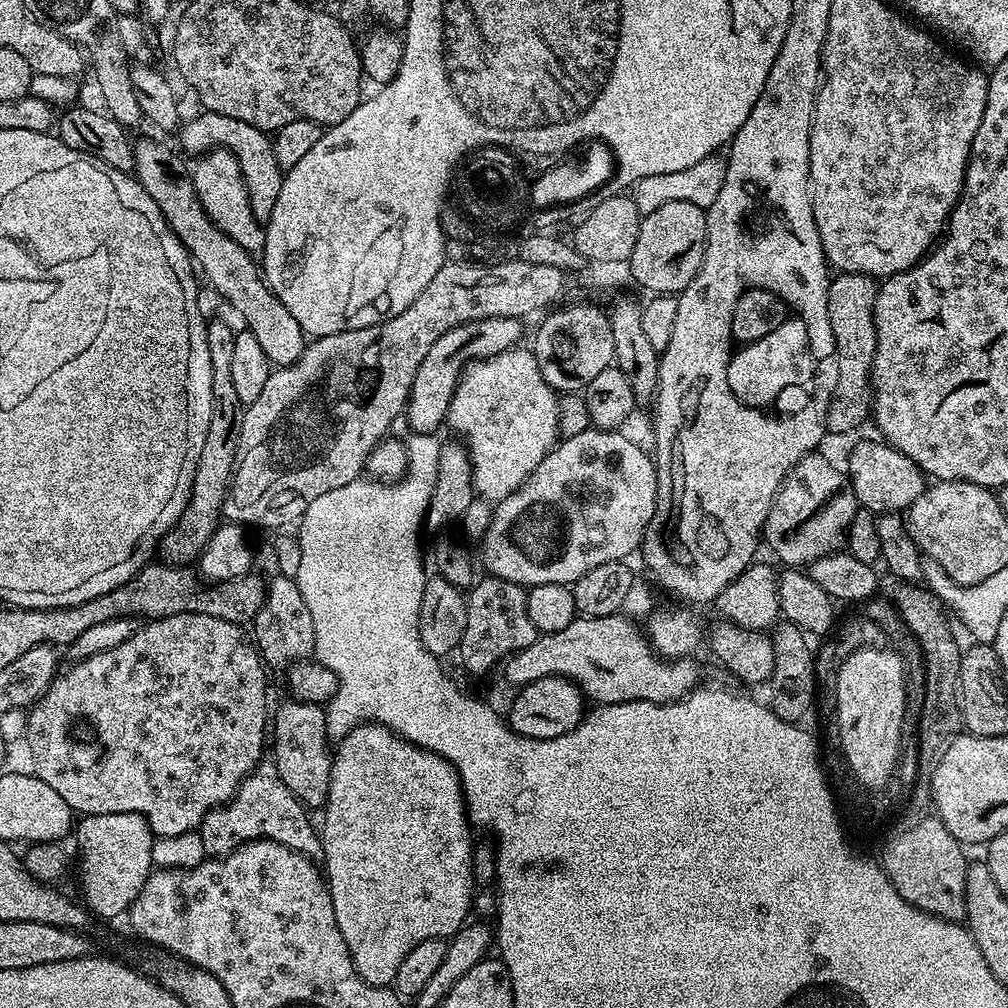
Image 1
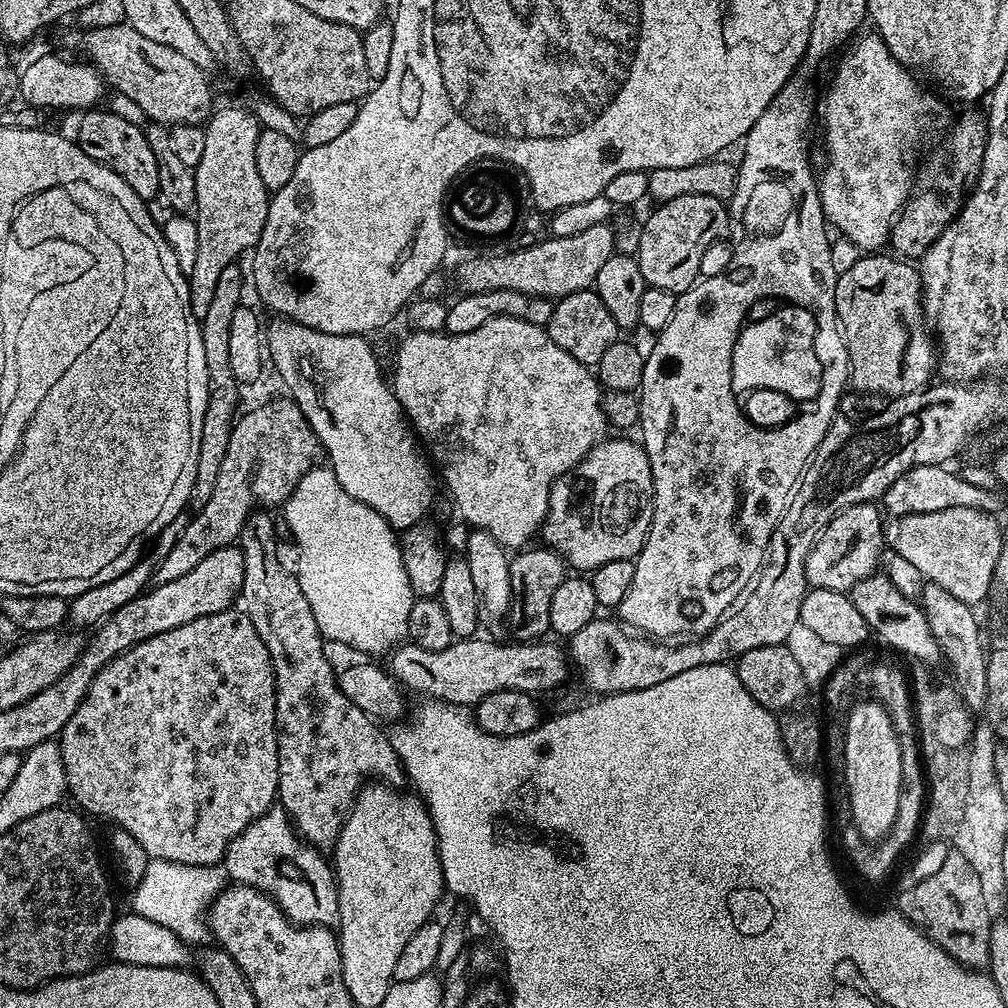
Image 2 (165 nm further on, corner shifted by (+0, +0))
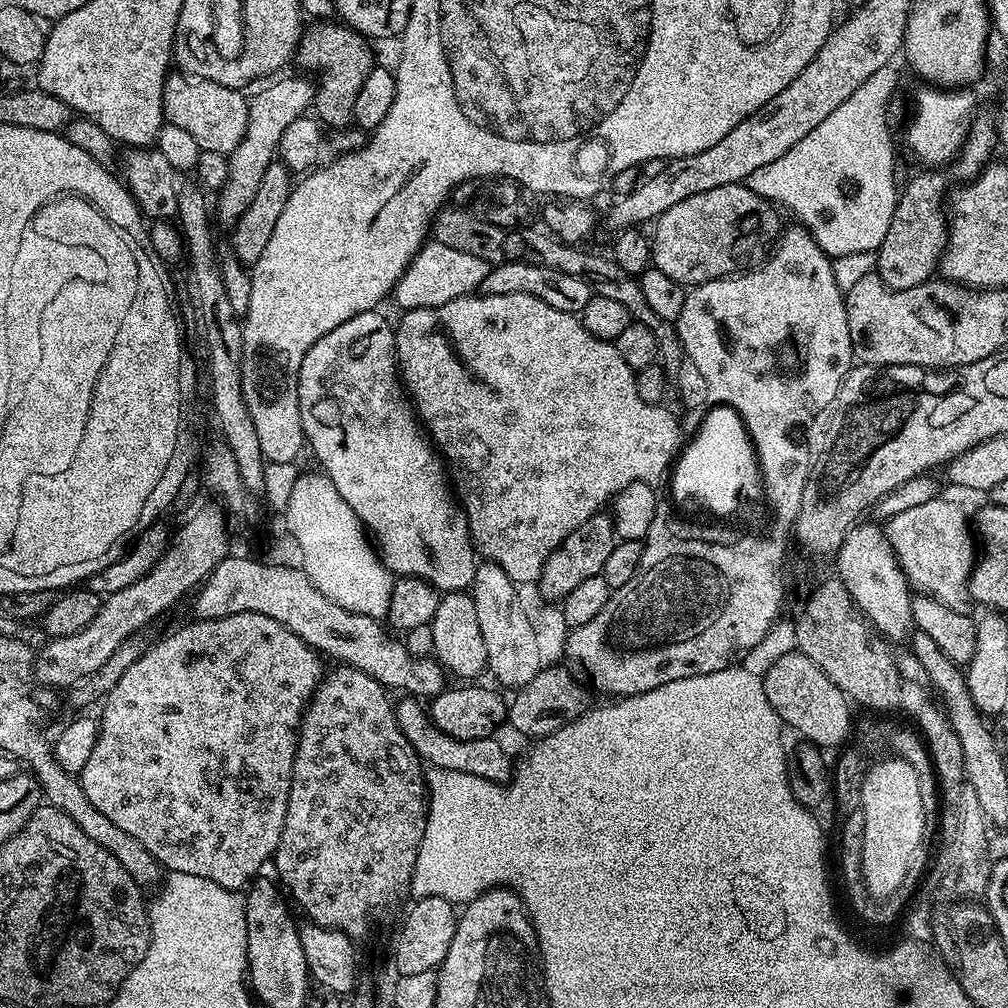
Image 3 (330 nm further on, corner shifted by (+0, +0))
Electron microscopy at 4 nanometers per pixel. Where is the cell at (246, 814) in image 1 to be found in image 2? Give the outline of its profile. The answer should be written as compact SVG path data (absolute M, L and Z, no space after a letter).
M273 806L268 809L266 814L262 814L254 822L250 822L250 826L246 826L246 830L242 830L242 834L238 834L238 838L234 838L230 842L230 846L224 852L224 859L222 861L224 871L228 873L229 881L237 884L244 884L248 888L257 888L259 892L267 894L278 907L285 912L294 924L301 926L319 926L322 928L335 929L340 923L340 915L338 914L338 886L336 885L336 874L333 865L330 863L329 857L325 855L319 848L313 848L311 844L305 844L296 834L296 829L292 827L292 821L287 812L279 806Z

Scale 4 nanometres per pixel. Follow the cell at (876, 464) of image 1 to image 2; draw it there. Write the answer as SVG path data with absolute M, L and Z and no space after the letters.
M916 464L910 470L906 470L906 474L899 476L890 486L890 490L886 490L882 498L883 511L892 518L910 514L926 514L947 508L969 508L979 512L999 513L1000 500L996 492L982 490L971 482L966 482L966 478L962 478L959 471L951 472L950 469L951 467L942 464L930 466Z

